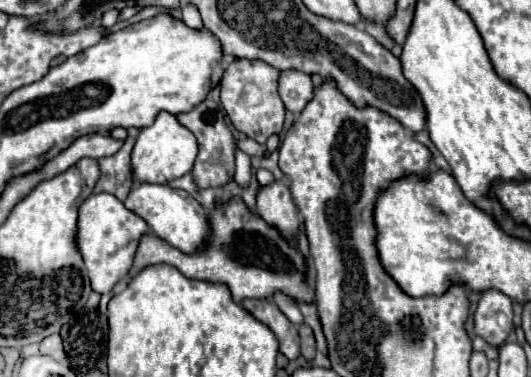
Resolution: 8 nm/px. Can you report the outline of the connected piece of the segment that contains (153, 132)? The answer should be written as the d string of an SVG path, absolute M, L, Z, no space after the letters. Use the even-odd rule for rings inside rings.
M158 113L156 121L148 127L144 127L138 135L138 141L132 151L132 173L134 181L148 181L148 183L168 183L170 179L182 177L192 171L192 165L196 161L198 145L196 137L192 137L190 129L184 129L180 121L168 113Z

